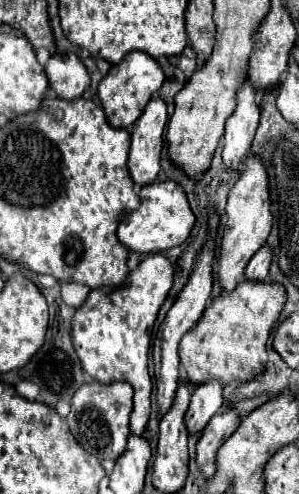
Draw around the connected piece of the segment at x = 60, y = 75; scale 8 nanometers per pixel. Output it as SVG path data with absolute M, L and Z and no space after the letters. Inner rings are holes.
M54 53L44 71L48 73L48 85L60 99L78 99L90 85L84 63L74 53Z

